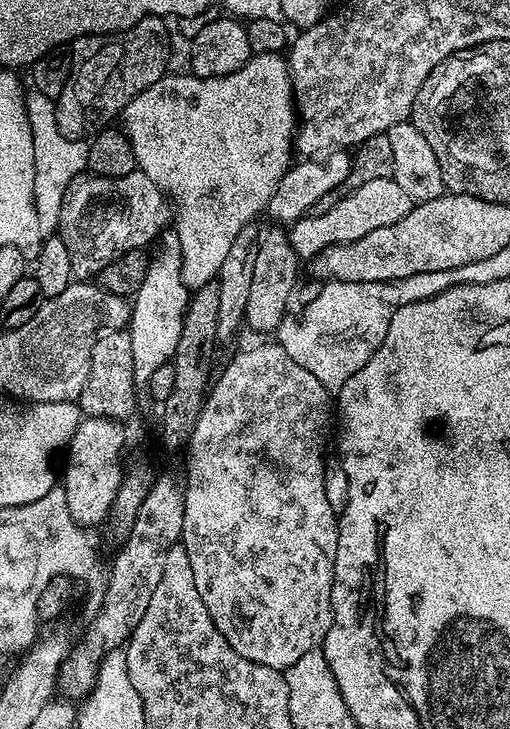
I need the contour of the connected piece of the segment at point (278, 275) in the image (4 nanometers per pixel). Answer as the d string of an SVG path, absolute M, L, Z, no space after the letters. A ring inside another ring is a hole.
M272 226L259 237L257 253L255 255L254 275L251 280L250 298L247 299L243 323L256 332L275 333L280 327L284 317L289 315L288 299L293 299L298 288L296 271L302 265L302 260L297 256L294 246L289 240L289 233L283 227Z

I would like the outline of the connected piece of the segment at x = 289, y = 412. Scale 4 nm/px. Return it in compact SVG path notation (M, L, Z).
M278 342L260 344L257 348L248 348L240 352L215 377L204 409L201 410L197 425L186 445L188 452L188 484L184 489L184 534L182 543L186 555L190 557L190 567L194 570L194 582L198 586L198 594L202 594L202 602L206 602L206 610L210 610L210 618L214 626L242 654L242 658L250 658L250 662L258 662L262 666L270 666L287 670L310 650L320 648L332 625L332 579L334 578L334 558L338 550L338 534L340 526L338 514L330 506L326 498L326 482L324 481L324 447L328 444L328 427L334 424L334 400L324 389L322 382L306 370L306 366L298 366L286 350Z

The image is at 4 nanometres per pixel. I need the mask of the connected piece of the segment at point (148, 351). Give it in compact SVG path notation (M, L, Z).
M163 229L157 237L157 246L151 255L146 278L133 297L128 323L135 382L140 388L147 387L150 375L159 366L173 359L191 300L190 289L182 278L182 244L175 229Z

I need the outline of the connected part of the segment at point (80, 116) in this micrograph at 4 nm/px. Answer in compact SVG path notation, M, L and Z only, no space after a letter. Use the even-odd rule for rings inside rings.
M147 16L134 26L121 32L106 32L103 36L79 36L70 45L70 55L74 61L72 73L55 101L57 124L63 135L88 138L111 125L112 120L123 113L124 108L142 90L154 86L169 71L168 68L168 28L165 17Z

